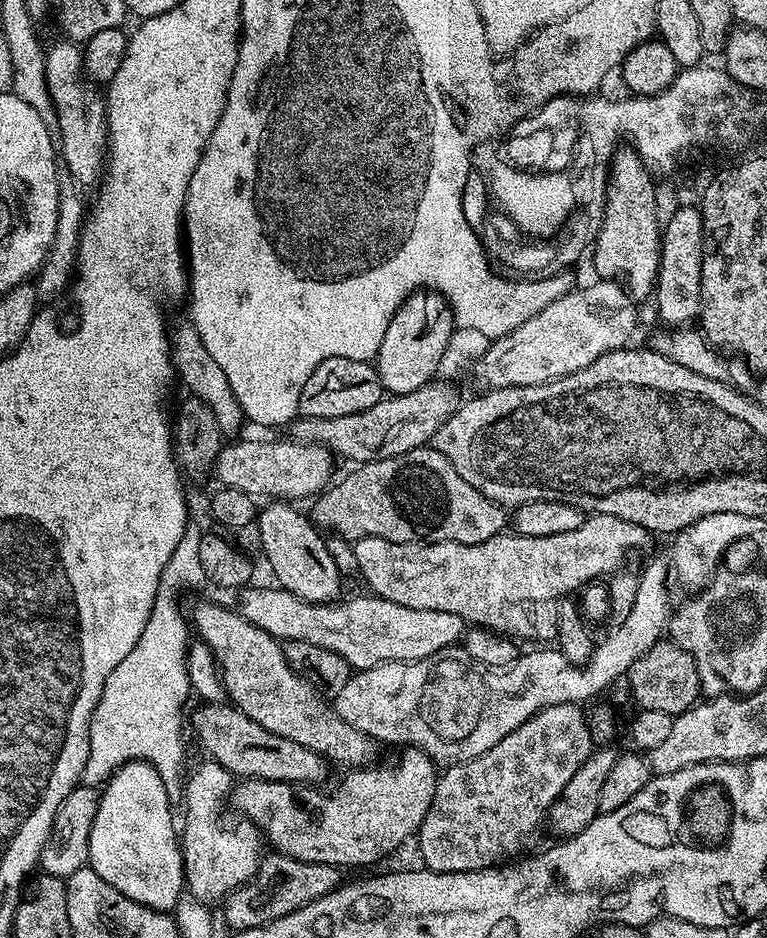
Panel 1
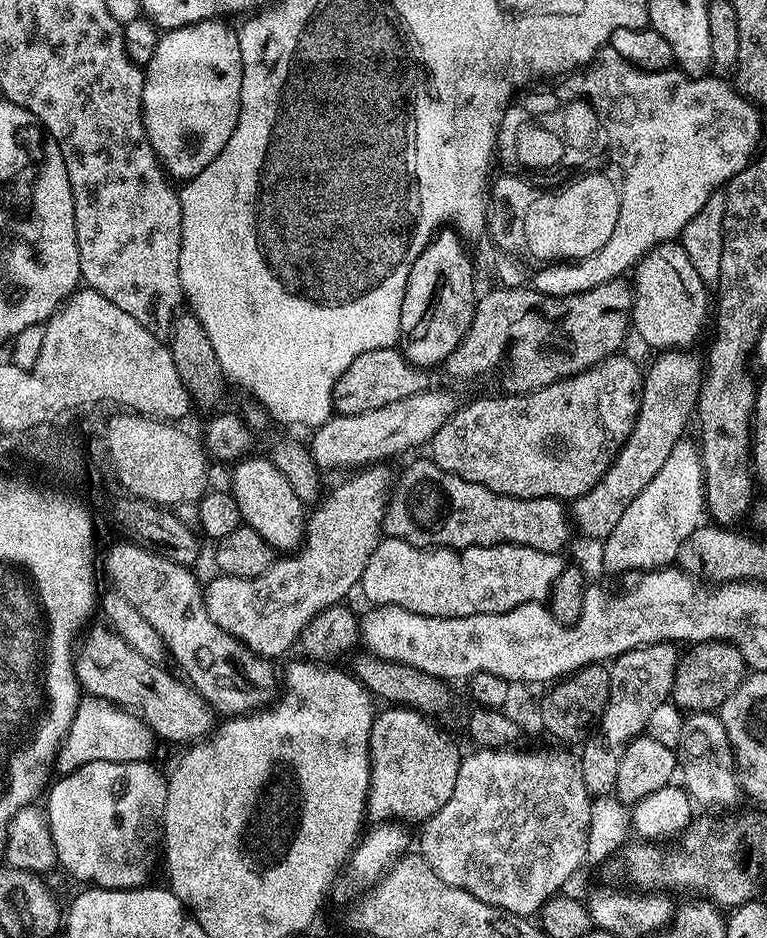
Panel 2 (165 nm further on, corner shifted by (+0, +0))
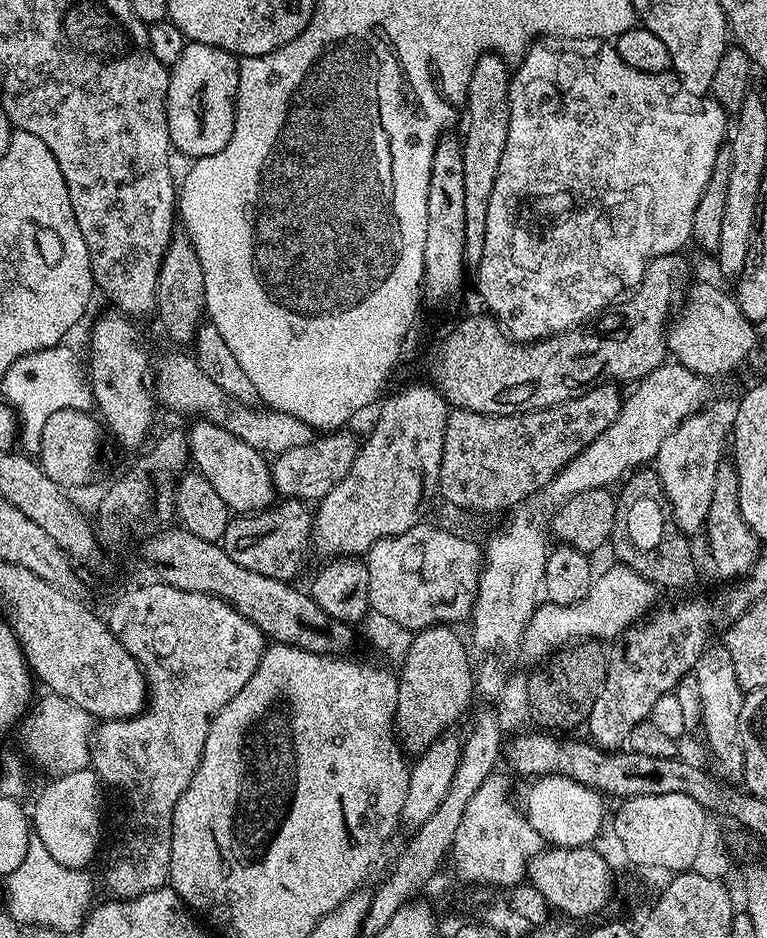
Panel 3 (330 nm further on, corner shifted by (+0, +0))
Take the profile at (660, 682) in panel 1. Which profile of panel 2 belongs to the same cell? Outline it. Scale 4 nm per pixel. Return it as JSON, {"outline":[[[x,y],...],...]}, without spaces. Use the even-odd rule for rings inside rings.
{"outline":[[[696,642],[688,653],[676,662],[676,673],[672,682],[671,703],[685,713],[712,712],[734,694],[744,680],[746,665],[742,654],[733,644],[727,642]]]}

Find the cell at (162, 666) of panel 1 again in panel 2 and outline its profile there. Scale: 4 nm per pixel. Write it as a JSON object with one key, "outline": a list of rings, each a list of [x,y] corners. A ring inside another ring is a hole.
{"outline":[[[83,697],[76,708],[67,738],[56,758],[55,767],[61,775],[96,761],[147,761],[153,756],[155,732],[133,711],[119,708],[103,697]]]}

